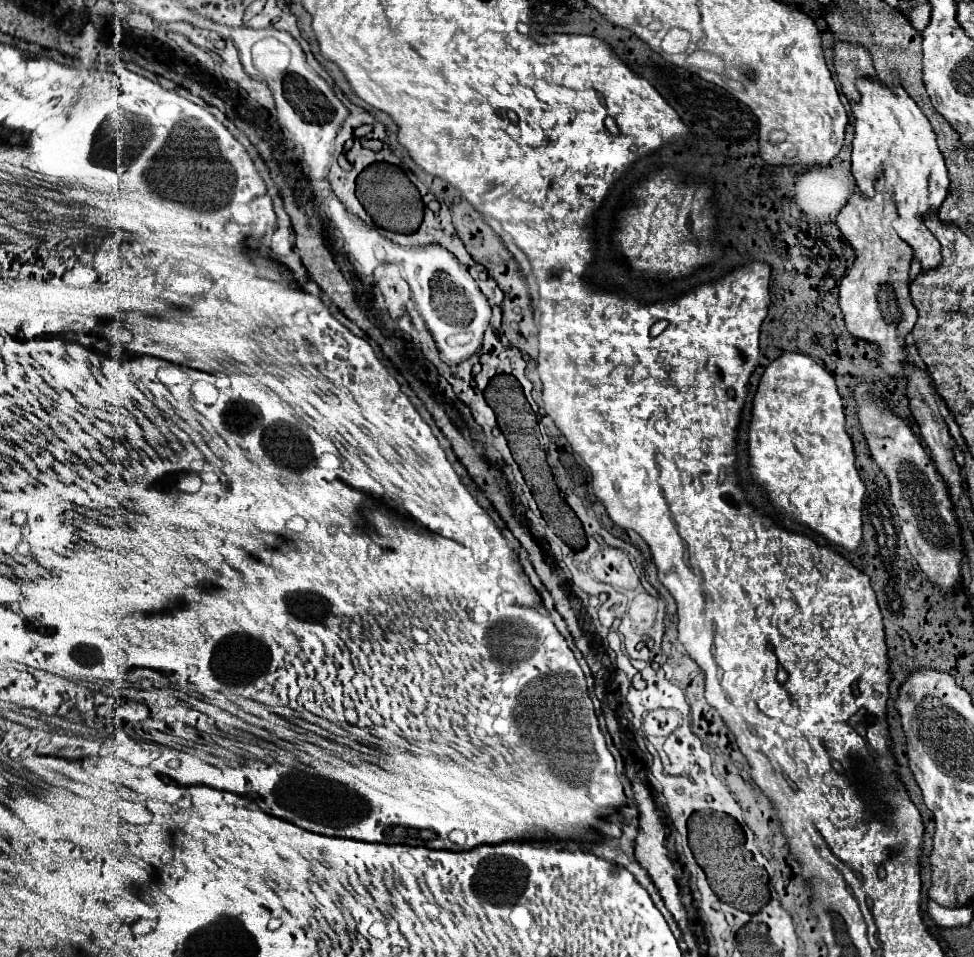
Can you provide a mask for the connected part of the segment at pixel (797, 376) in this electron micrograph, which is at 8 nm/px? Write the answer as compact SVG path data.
M782 353L760 377L748 425L748 467L780 517L792 519L820 533L826 541L856 551L862 541L862 503L866 487L856 469L852 441L844 431L844 407L834 377L802 353Z

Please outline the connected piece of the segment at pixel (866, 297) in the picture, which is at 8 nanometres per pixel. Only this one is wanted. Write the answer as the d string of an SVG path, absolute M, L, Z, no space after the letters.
M854 189L846 207L836 217L842 237L856 255L850 273L840 283L840 309L846 327L854 337L880 345L878 361L890 375L902 375L904 339L918 317L910 299L910 263L914 251L894 231L892 222L896 217L896 208L884 199L884 193L866 197L858 189Z

